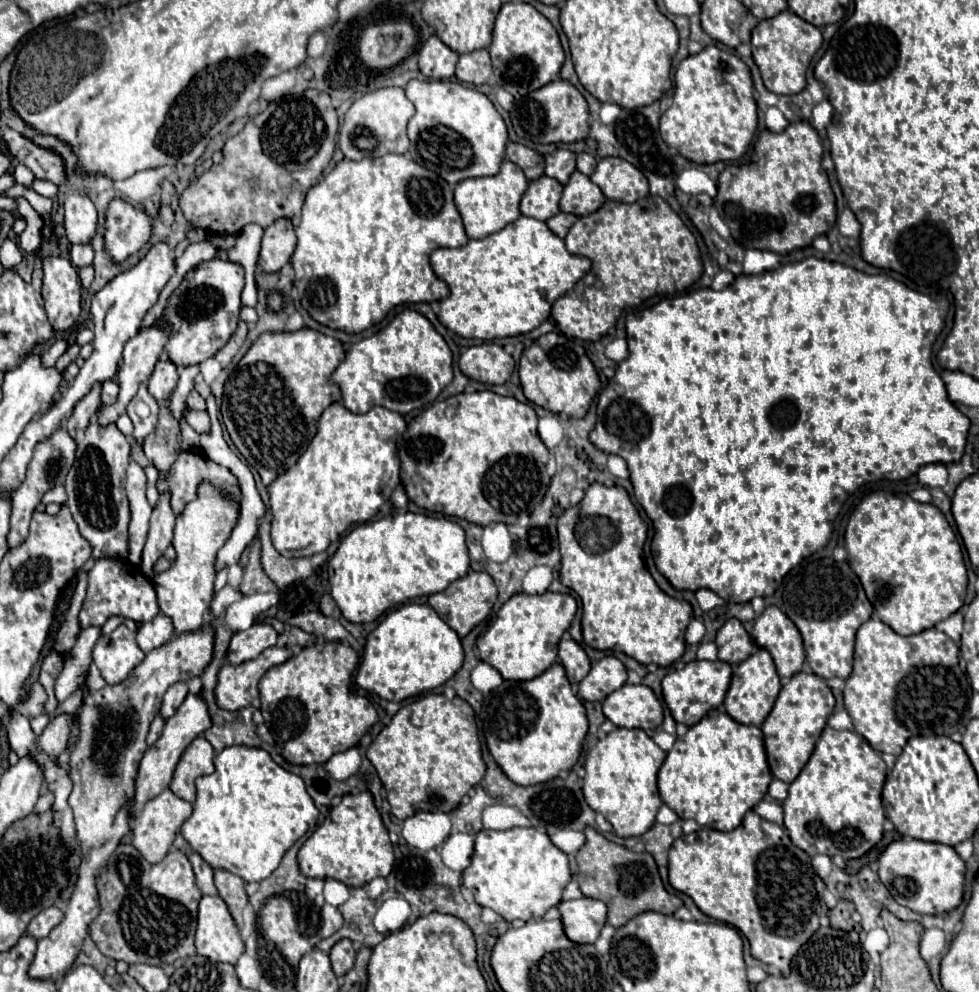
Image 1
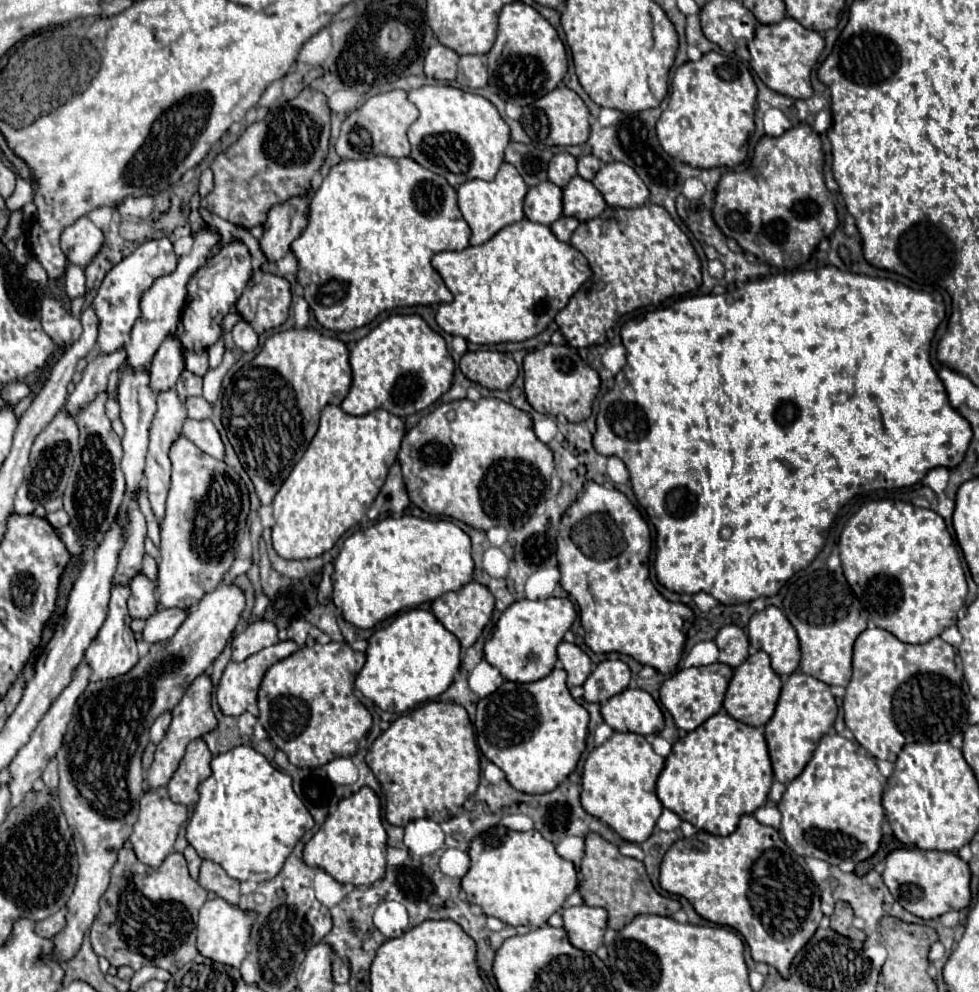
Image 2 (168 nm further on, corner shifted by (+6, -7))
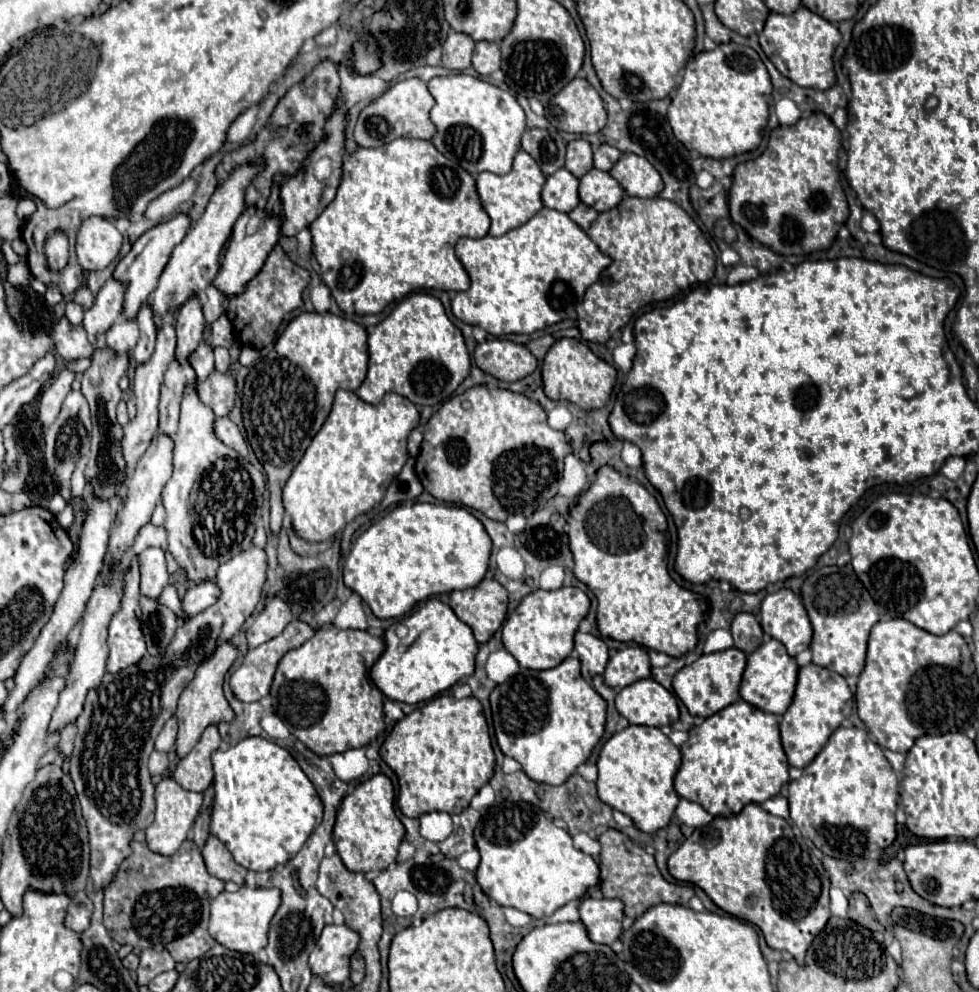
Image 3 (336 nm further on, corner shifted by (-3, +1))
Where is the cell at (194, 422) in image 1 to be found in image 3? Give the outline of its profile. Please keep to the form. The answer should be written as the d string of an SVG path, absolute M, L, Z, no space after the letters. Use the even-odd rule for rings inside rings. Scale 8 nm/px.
M219 417L217 423L215 423L215 433L217 433L217 437L219 437L225 445L229 445L231 449L235 449L241 457L247 457L247 455L249 455L247 443L245 443L239 427L237 427L231 419Z

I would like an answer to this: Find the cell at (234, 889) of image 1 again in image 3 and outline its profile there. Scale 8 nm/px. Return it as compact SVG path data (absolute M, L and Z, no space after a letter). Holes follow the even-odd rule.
M209 835L203 849L203 859L205 859L205 865L207 865L207 871L223 881L235 881L237 885L245 885L245 873L247 869L241 867L233 855L227 851L227 847L215 837L215 835Z

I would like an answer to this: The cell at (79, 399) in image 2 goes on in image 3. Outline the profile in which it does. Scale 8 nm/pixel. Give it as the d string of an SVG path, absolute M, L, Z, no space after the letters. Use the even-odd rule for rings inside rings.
M135 319L117 321L105 335L107 347L115 349L117 353L129 353L137 341L139 341L139 327Z

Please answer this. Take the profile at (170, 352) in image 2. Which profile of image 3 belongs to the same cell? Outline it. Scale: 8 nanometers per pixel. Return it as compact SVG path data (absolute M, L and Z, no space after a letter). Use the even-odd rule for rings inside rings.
M189 297L177 311L177 359L185 361L203 339L205 319L197 297Z

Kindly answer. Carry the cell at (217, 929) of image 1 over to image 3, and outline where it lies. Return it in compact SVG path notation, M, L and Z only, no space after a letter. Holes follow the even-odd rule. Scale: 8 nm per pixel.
M241 887L235 893L221 891L213 901L211 901L211 921L209 921L209 933L211 937L225 945L227 949L239 951L239 953L257 953L267 945L267 931L269 923L279 909L281 903L281 891L271 887L271 889L249 889Z

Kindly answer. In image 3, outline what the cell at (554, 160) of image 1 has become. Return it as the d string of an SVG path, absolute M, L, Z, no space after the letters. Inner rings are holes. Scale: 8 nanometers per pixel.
M575 139L567 145L565 167L575 177L583 177L589 169L593 169L593 151L591 151L591 145L585 139Z

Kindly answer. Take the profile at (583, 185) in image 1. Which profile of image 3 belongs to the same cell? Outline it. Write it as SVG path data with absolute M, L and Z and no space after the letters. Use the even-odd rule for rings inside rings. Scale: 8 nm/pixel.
M591 169L587 175L581 177L579 197L585 205L597 209L599 213L617 207L623 195L623 187L607 171Z

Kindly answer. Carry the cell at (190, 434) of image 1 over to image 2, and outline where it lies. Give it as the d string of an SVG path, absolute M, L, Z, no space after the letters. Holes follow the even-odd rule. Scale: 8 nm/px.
M184 371L176 383L176 391L178 391L178 396L183 403L188 397L202 395L202 379L194 373Z

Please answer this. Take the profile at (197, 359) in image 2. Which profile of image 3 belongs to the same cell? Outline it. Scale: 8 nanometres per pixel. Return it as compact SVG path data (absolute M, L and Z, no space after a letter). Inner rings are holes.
M221 315L213 325L211 325L211 335L209 341L213 347L229 347L233 343L233 331L227 315Z

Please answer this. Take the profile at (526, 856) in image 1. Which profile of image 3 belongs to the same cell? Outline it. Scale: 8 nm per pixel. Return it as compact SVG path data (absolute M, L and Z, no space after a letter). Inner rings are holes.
M519 801L519 803L499 803L489 807L475 827L475 843L481 853L481 863L477 869L477 883L483 891L495 899L501 907L515 907L537 919L551 917L559 907L569 901L581 899L585 891L599 883L599 867L591 855L579 851L573 845L571 835L557 827L551 817L547 817L537 805Z

